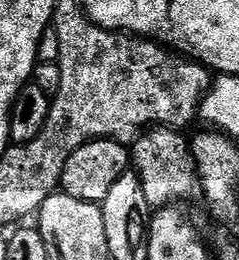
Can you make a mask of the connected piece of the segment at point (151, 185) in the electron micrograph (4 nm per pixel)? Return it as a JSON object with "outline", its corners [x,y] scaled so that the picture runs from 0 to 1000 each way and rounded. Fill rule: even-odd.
{"outline":[[[632,488],[598,500],[594,515],[552,554],[552,642],[577,662],[586,712],[603,712],[603,758],[619,758],[619,788],[632,804],[674,804],[741,785],[741,765],[795,765],[837,719],[828,650],[812,635],[812,588],[791,531],[749,512],[724,488]]]}

